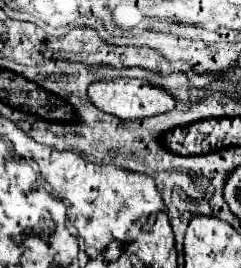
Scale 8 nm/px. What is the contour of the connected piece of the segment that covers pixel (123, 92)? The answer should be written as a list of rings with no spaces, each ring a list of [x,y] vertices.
[[[113,78],[113,80],[99,80],[89,84],[89,98],[91,102],[101,108],[103,112],[109,112],[121,120],[135,120],[135,118],[147,118],[155,116],[167,110],[175,108],[175,98],[161,86],[153,86],[139,78]]]

